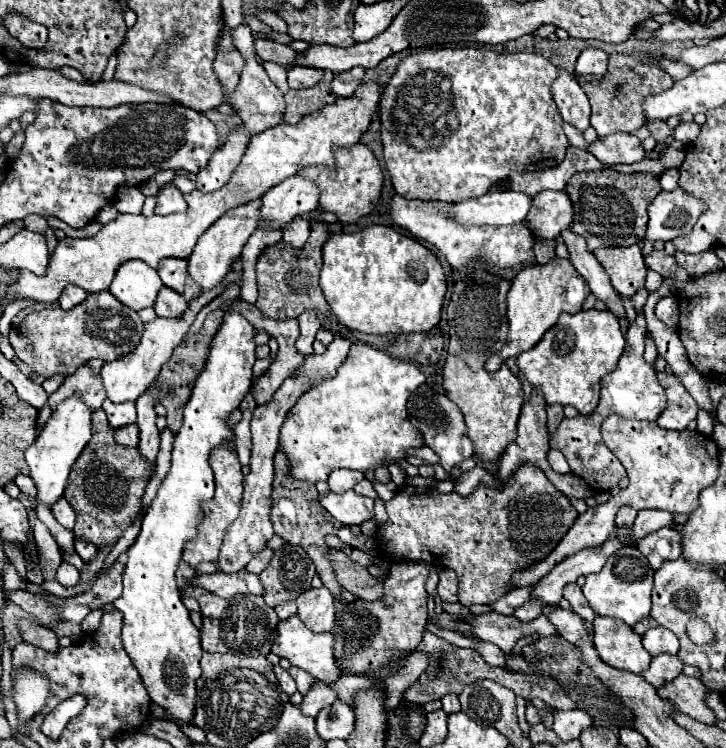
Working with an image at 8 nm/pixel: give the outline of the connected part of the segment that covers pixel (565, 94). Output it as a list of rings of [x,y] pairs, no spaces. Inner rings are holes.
[[[560,70],[558,80],[552,84],[552,96],[560,108],[564,122],[570,122],[578,130],[586,130],[590,126],[590,102],[580,84],[572,74]]]

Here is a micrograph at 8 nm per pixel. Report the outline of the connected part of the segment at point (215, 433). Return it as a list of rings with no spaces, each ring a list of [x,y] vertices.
[[[226,312],[222,318],[222,326],[218,328],[216,336],[210,342],[208,358],[204,364],[204,370],[198,374],[190,400],[184,406],[184,424],[178,432],[178,442],[174,442],[172,450],[172,468],[166,476],[166,480],[160,484],[158,494],[148,508],[142,530],[134,542],[134,546],[128,550],[128,562],[124,570],[124,592],[118,600],[114,600],[114,608],[124,614],[124,628],[122,628],[122,642],[132,658],[132,664],[140,672],[142,684],[148,690],[154,704],[158,704],[166,712],[166,720],[174,724],[190,724],[194,718],[194,704],[196,704],[196,680],[200,678],[200,632],[192,624],[188,610],[184,608],[180,600],[180,592],[174,580],[182,546],[184,542],[192,540],[196,536],[196,524],[200,524],[200,504],[214,496],[214,476],[212,468],[208,464],[210,450],[222,442],[234,442],[232,430],[224,420],[240,406],[242,398],[248,394],[252,387],[253,366],[256,362],[256,344],[254,344],[254,328],[252,324],[240,314],[240,312]]]

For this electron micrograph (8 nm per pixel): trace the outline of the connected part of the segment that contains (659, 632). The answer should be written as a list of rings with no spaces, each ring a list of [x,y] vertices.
[[[650,628],[644,636],[642,636],[642,644],[644,648],[650,652],[650,656],[658,656],[658,654],[678,654],[678,640],[672,632],[668,632],[666,628]]]

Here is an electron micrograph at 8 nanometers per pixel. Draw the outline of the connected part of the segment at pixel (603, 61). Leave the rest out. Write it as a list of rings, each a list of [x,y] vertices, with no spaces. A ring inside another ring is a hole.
[[[586,48],[576,62],[576,76],[582,74],[594,74],[594,76],[604,76],[606,74],[606,64],[608,64],[608,54],[600,48]]]

